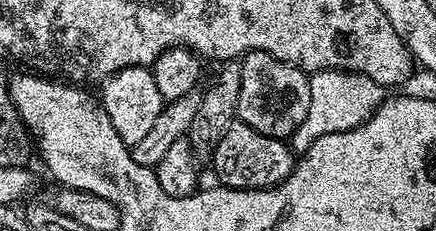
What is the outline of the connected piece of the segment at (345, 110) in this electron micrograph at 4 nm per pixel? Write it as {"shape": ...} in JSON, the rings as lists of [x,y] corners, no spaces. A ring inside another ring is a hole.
{"shape":[[[314,71],[308,75],[308,84],[310,109],[306,109],[306,121],[302,121],[290,140],[291,146],[296,149],[314,145],[314,141],[323,135],[354,129],[366,122],[386,98],[385,88],[379,87],[370,77],[359,75],[357,71]]]}

